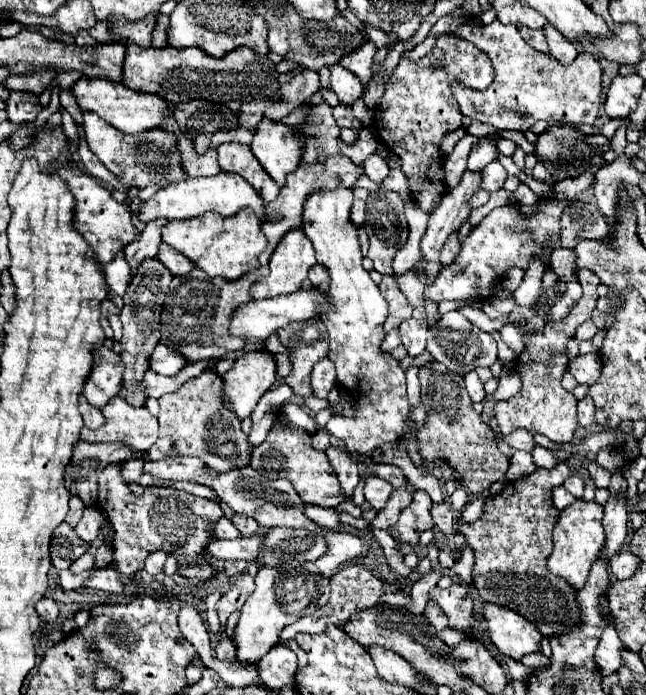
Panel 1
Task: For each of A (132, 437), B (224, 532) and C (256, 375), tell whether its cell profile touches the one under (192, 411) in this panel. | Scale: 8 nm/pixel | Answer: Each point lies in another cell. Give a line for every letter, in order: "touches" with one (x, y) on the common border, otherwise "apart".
A: touches (157, 435)
B: apart
C: touches (226, 402)

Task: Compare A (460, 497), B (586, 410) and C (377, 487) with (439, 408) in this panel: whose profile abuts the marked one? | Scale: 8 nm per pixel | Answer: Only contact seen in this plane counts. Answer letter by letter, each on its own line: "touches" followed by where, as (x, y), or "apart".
A: touches (467, 491)
B: apart
C: apart

